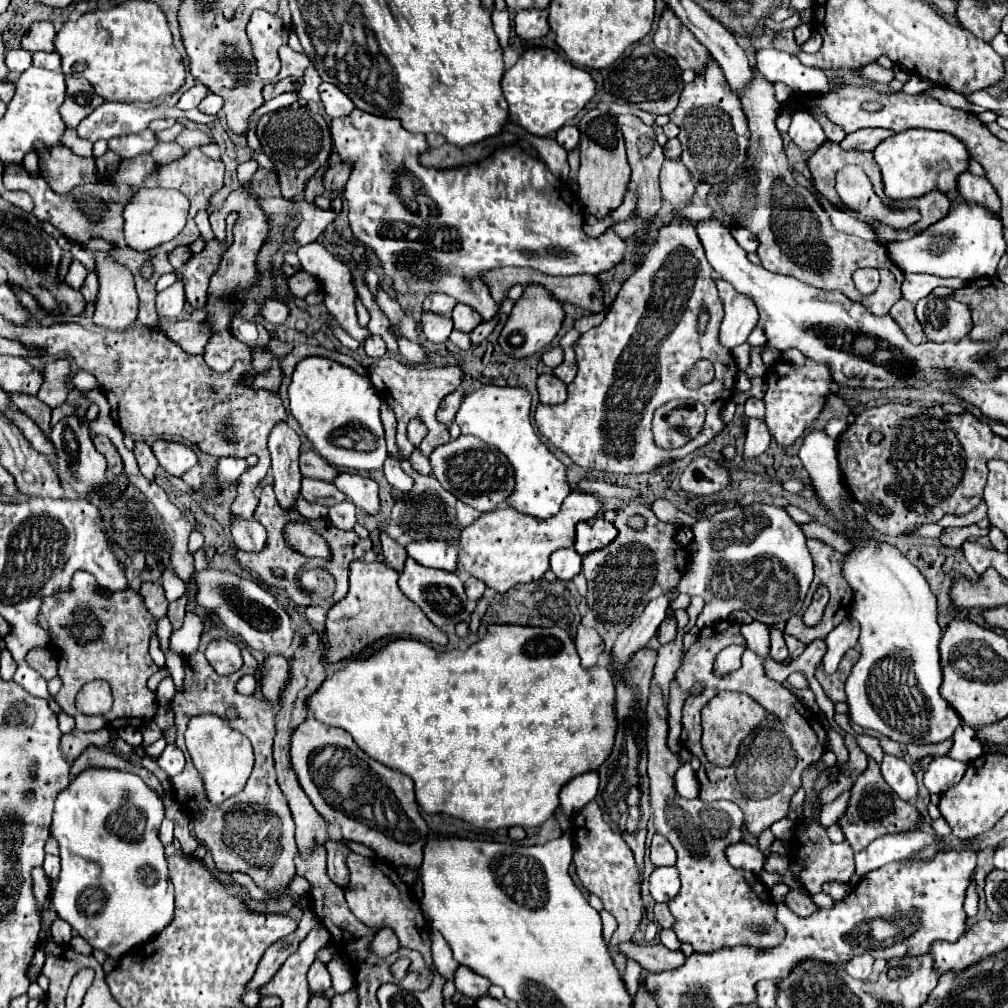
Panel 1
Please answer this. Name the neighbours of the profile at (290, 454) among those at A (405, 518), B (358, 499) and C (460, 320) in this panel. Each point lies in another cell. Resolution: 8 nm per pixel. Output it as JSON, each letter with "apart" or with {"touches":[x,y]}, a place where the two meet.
{"A":"apart","B":"apart","C":"apart"}

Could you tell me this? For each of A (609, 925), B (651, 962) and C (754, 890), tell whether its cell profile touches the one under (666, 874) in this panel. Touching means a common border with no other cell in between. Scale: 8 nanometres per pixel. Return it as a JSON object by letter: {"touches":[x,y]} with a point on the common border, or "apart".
{"A":"apart","B":"apart","C":{"touches":[679,883]}}

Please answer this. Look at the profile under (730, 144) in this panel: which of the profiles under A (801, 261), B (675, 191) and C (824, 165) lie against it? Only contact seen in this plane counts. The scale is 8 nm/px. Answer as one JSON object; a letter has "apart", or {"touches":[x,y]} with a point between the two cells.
{"A":{"touches":[748,129]},"B":{"touches":[688,170]},"C":"apart"}

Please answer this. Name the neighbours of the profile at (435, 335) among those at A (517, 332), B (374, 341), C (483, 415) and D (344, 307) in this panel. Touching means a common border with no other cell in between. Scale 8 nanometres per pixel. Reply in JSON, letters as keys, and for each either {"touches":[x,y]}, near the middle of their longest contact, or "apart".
{"A":"apart","B":"apart","C":"apart","D":"apart"}

